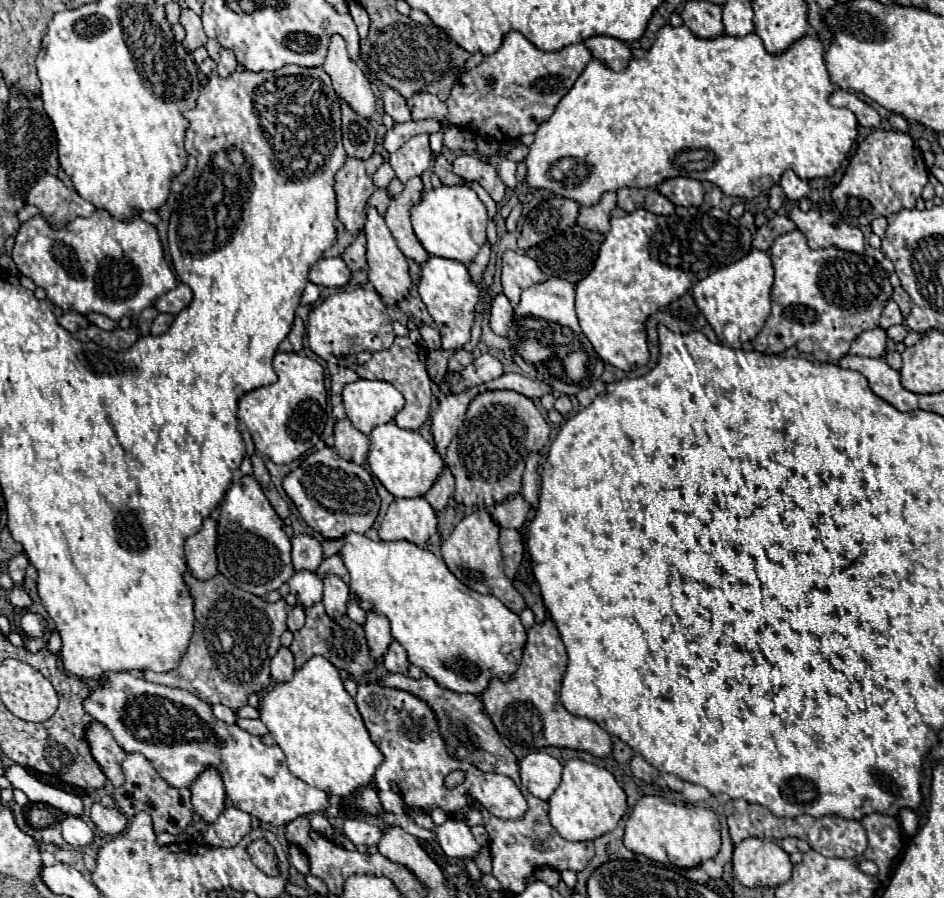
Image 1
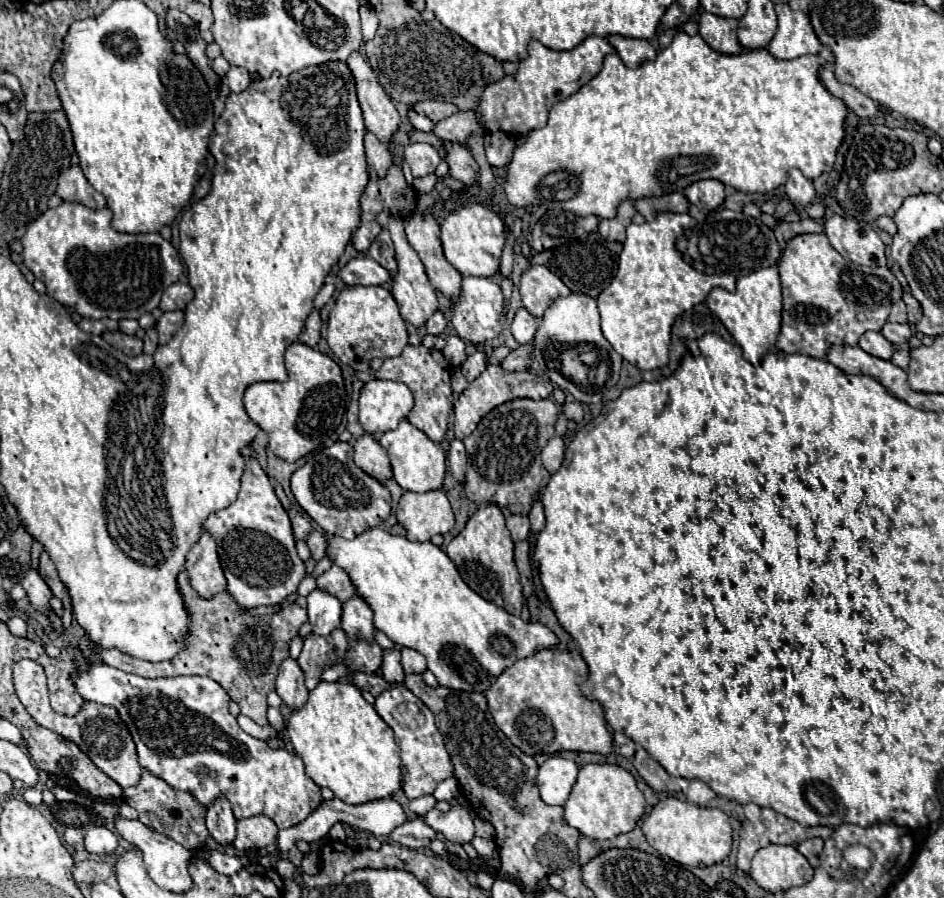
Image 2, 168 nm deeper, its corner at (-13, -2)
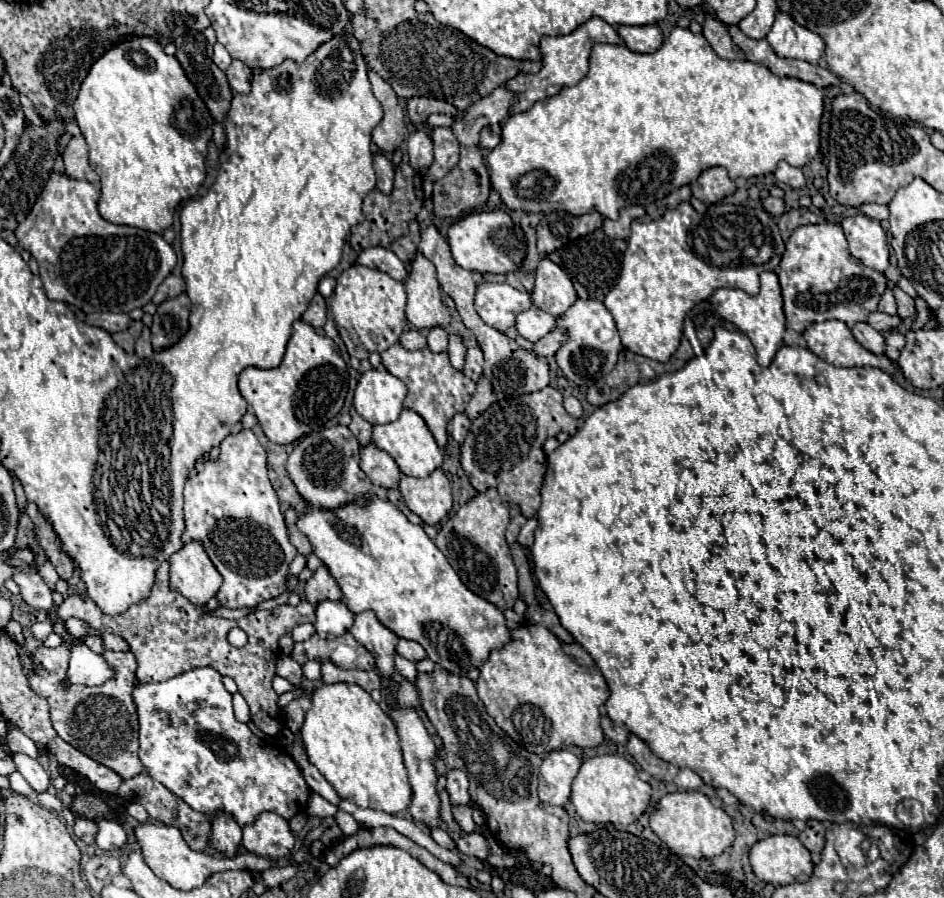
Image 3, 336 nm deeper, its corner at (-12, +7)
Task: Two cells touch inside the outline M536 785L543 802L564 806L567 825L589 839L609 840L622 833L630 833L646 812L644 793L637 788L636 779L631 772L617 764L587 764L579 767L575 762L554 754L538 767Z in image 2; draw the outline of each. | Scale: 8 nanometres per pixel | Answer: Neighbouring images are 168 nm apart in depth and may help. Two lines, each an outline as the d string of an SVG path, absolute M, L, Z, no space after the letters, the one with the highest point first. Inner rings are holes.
M550 756L538 767L536 785L540 797L547 805L565 806L578 777L579 766L575 762L560 757Z
M617 764L583 765L579 768L576 783L565 802L565 822L580 831L582 836L599 841L630 833L646 812L644 793L637 787L631 772Z

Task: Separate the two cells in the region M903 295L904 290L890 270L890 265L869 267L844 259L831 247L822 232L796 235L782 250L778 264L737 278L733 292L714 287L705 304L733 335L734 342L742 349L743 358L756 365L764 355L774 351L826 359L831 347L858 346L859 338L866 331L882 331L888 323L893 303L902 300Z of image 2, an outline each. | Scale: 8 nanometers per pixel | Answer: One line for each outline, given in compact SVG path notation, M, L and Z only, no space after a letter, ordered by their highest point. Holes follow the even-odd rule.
M801 234L788 241L778 260L780 283L782 286L782 323L776 341L776 351L785 354L801 353L815 359L826 359L834 346L855 347L866 331L881 332L888 323L895 301L902 300L904 290L897 281L890 265L869 267L853 263L831 247L827 236Z
M778 264L737 278L733 292L714 287L705 304L733 335L734 342L742 349L743 358L749 363L756 365L764 355L776 351L776 341L782 323L782 286Z

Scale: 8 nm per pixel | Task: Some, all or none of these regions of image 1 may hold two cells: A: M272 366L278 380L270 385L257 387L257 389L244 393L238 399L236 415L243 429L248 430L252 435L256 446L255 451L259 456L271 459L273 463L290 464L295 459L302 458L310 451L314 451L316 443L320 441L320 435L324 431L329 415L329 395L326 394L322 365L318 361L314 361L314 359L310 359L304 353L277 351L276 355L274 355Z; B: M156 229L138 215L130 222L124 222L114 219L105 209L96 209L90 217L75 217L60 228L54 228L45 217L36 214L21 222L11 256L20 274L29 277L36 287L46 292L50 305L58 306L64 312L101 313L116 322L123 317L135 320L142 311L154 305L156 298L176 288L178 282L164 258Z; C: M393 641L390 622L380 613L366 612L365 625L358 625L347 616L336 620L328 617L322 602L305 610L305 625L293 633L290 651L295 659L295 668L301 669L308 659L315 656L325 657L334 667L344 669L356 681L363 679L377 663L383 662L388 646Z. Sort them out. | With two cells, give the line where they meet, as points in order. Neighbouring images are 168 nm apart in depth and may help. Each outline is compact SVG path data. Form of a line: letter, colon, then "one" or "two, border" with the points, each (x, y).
A: one
B: one
C: two, border (363, 626), (367, 648), (370, 655), (377, 662)

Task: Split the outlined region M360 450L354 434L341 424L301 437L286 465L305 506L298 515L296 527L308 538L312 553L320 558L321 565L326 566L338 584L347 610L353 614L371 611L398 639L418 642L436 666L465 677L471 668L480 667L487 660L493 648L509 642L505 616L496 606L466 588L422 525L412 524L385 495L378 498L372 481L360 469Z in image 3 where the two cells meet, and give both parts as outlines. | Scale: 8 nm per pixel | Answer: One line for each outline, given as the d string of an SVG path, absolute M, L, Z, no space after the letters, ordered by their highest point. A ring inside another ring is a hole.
M341 424L301 437L289 454L286 465L301 499L311 502L312 506L327 509L337 509L354 499L369 501L375 489L370 478L360 469L360 450L354 434Z
M375 493L369 501L354 499L337 509L315 507L306 499L303 504L305 507L298 515L296 527L308 538L312 553L320 558L321 565L326 566L338 584L344 604L351 613L371 611L398 639L418 642L436 666L462 677L471 668L480 667L493 648L509 642L510 631L502 611L468 590L446 556L428 538L423 526L412 524L385 495L378 498Z

